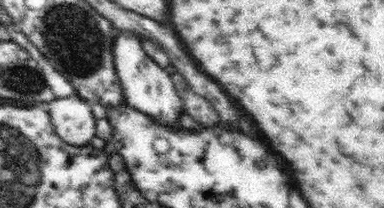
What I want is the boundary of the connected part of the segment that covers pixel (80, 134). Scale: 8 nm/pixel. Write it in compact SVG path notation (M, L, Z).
M78 96L53 99L47 104L55 132L70 145L91 145L97 128L92 108Z

